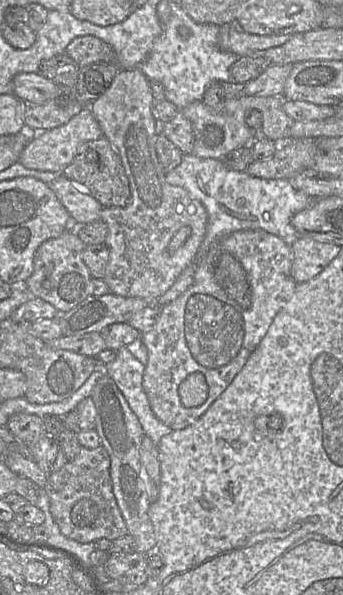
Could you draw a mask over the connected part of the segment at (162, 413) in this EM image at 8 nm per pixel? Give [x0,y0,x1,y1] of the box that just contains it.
[140,229,297,430]

